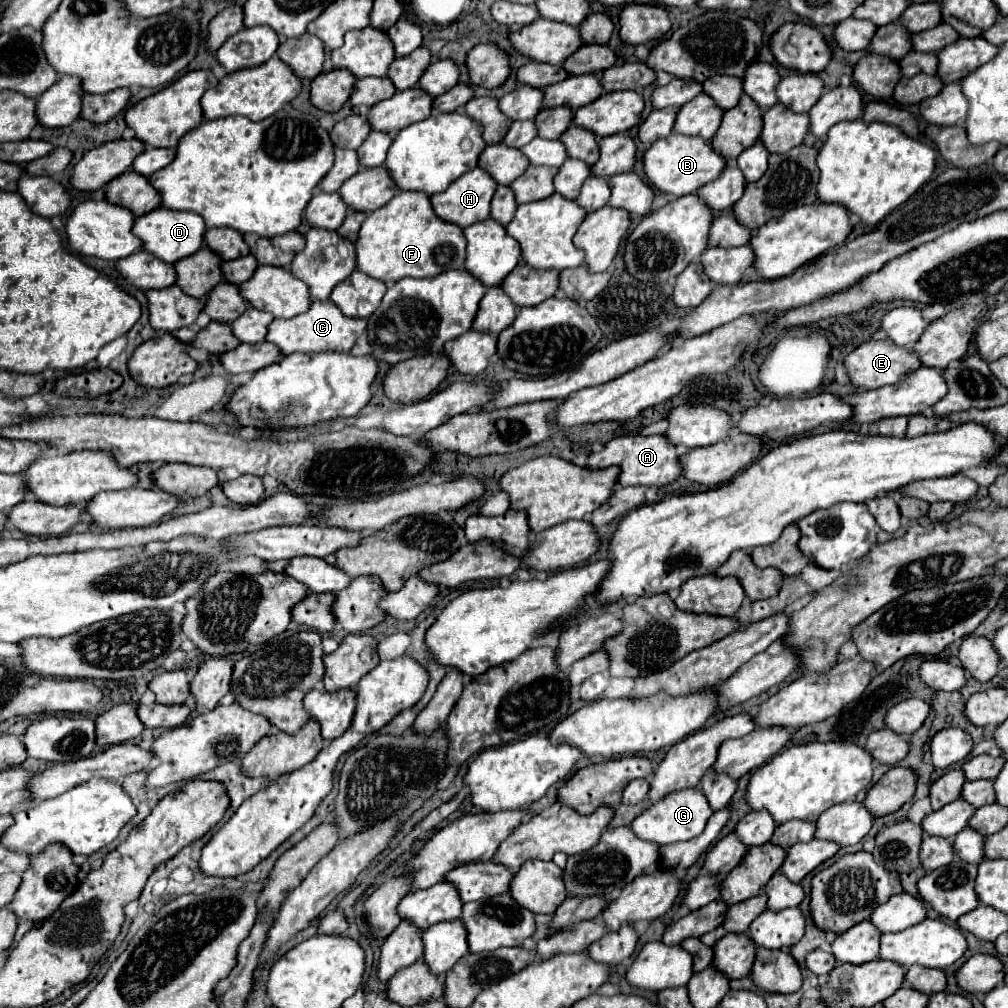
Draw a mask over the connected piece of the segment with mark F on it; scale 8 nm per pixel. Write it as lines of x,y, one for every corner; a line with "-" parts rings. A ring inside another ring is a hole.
398,192
386,206
366,216
354,246
356,268
380,282
386,282
386,286
392,286
408,276
434,278
446,270
462,270
466,238
460,226
448,224
432,212
432,204
426,194

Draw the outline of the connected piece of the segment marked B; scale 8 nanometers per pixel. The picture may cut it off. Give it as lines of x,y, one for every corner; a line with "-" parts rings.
670,134
662,140
656,140
646,152
644,152
644,174
648,178
648,182
664,192
664,194
672,194
672,196
686,196
696,192
700,186
704,186
706,182
712,182
720,176
722,168
726,166
724,158
720,154
716,154
712,150
712,146
708,142
704,142
702,138
694,138
694,136
682,136
682,134

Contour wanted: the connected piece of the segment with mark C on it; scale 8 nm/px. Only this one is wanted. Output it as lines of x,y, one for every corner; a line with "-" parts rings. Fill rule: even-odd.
312,300
308,312
298,314
288,320
272,320
268,326
266,342
272,342
280,348
280,354
304,352
304,354
318,354
318,352
350,352
356,338
366,330
366,318
348,318
344,316
332,302

